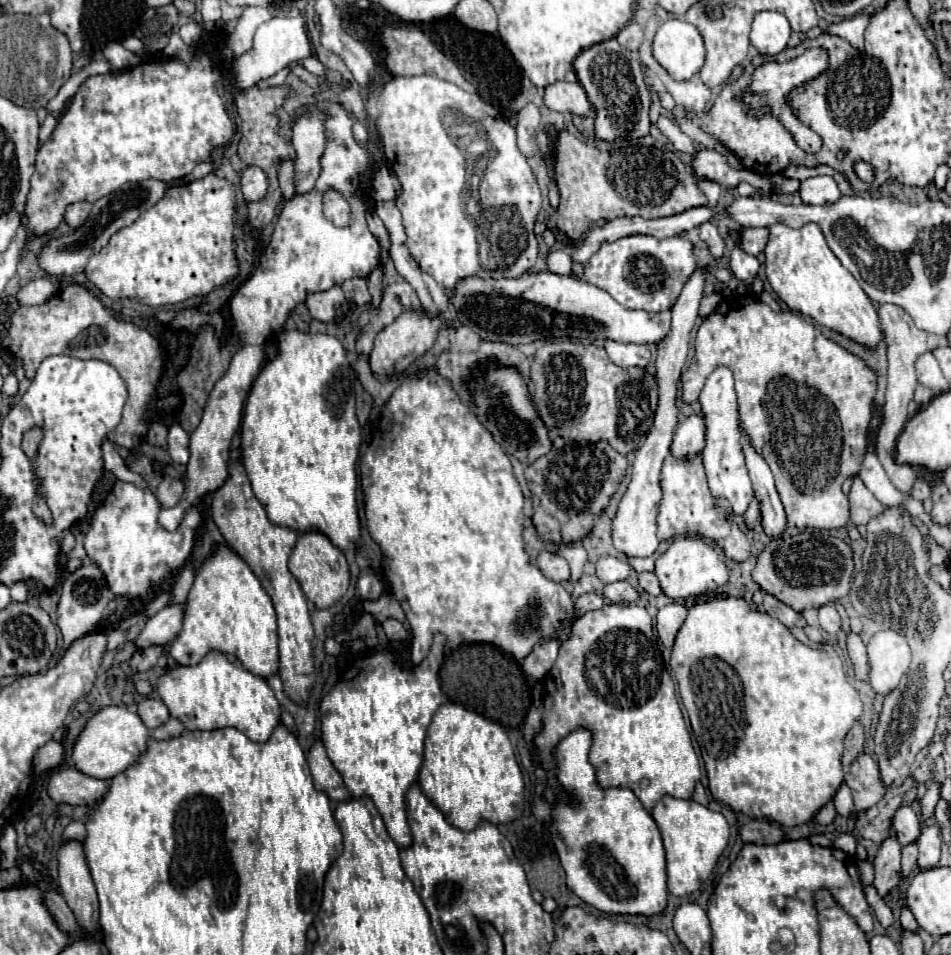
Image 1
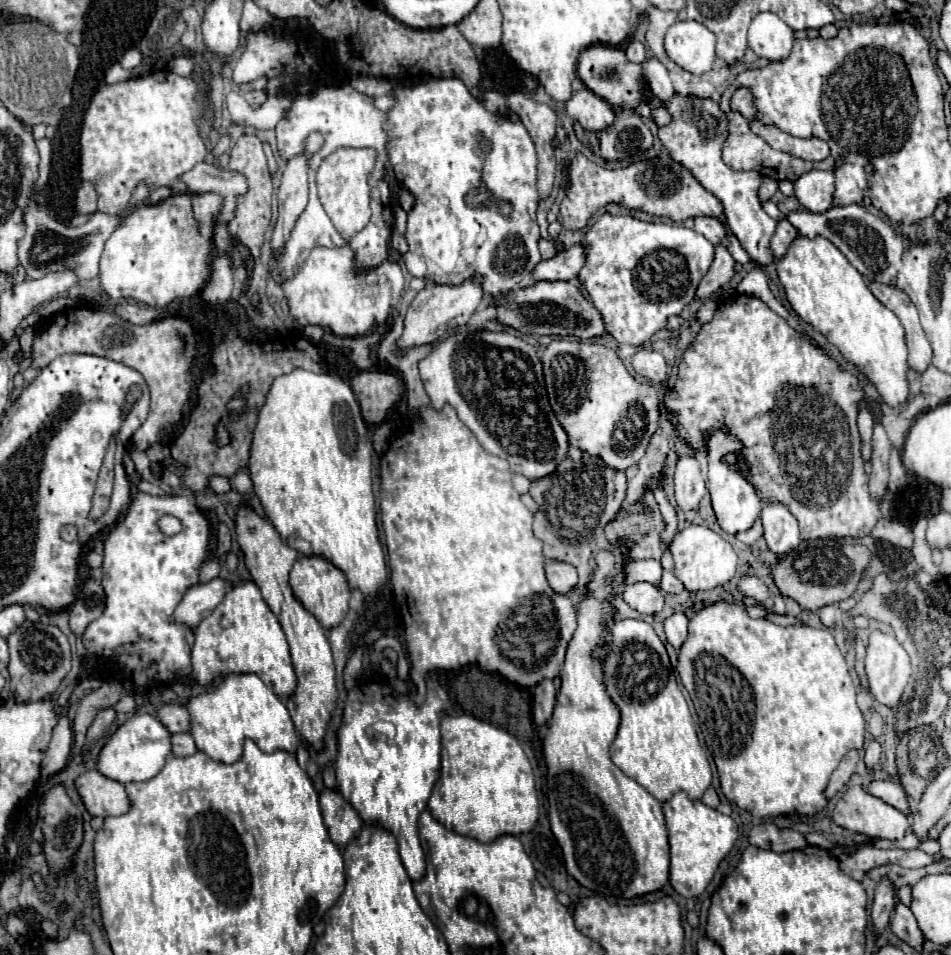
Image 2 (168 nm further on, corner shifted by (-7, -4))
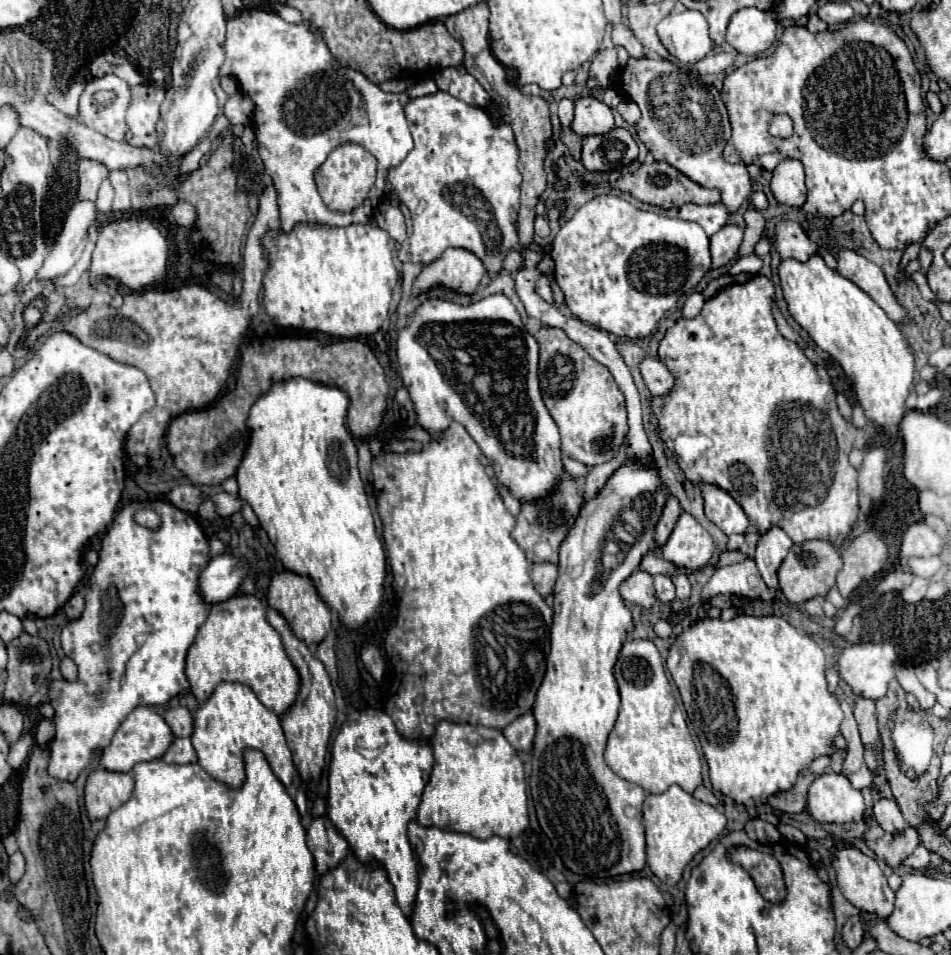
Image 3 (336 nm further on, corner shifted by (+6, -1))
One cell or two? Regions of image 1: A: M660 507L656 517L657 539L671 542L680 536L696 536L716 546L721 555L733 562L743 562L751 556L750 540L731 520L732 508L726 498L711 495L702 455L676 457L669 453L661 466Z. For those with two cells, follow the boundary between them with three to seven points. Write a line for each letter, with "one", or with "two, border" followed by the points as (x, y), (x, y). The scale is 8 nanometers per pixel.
A: one

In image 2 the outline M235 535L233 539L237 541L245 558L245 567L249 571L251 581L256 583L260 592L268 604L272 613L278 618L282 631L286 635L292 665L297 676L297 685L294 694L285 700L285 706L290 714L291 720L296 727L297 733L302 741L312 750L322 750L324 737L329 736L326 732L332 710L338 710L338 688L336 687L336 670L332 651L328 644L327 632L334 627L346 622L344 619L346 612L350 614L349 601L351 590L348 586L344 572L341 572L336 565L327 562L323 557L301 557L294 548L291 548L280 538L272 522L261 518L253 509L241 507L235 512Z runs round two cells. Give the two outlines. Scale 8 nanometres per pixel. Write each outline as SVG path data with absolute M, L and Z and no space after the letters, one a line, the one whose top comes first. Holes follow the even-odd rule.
M241 507L235 512L235 535L245 558L245 567L251 581L256 583L272 613L278 618L282 631L286 635L292 665L297 676L294 694L285 700L285 706L302 741L312 750L322 750L324 737L332 710L338 710L338 688L332 651L328 644L327 632L320 623L296 598L289 584L289 573L294 561L300 557L298 552L280 538L272 522L261 518L253 509Z
M299 557L294 561L289 573L290 589L294 593L294 597L318 622L320 626L328 632L331 628L346 622L344 619L346 612L350 614L349 601L351 598L351 590L348 586L344 572L341 572L336 565L327 562L323 557Z

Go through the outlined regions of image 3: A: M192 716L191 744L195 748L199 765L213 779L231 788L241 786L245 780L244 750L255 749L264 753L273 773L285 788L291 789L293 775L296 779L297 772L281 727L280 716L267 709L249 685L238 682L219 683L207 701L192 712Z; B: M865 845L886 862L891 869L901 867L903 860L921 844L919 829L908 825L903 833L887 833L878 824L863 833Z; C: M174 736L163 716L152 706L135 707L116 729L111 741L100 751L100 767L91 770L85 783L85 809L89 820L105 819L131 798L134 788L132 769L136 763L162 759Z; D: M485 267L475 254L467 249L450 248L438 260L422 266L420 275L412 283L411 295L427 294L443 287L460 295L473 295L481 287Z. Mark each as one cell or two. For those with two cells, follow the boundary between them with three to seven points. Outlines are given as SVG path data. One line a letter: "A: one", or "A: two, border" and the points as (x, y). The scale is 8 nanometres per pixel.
A: one
B: one
C: two, border (100, 767), (113, 772), (131, 772)
D: one

